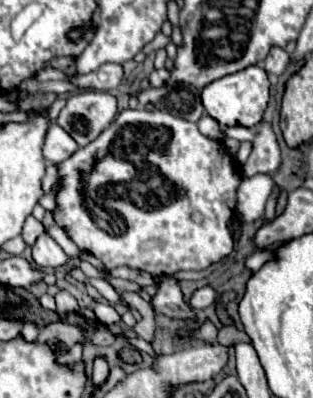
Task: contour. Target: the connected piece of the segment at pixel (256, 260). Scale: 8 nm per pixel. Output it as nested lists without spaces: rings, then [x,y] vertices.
[[[269,248],[269,250],[257,250],[255,254],[251,254],[249,258],[247,258],[247,268],[251,268],[251,270],[257,270],[259,266],[263,266],[265,262],[271,262],[271,260],[275,260],[275,252]]]

